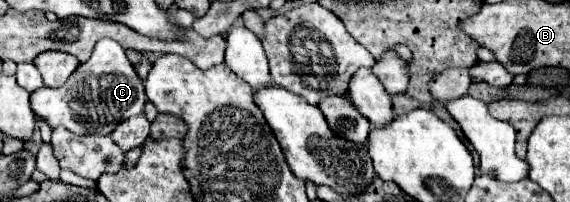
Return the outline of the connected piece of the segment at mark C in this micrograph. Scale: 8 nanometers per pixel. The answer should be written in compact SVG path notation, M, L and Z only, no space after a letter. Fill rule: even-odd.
M100 39L92 51L92 57L78 65L78 69L62 87L54 91L48 87L42 89L46 91L34 91L30 95L30 107L36 117L44 119L52 129L64 127L76 135L108 135L116 129L118 121L140 115L146 103L144 81L136 75L124 49L112 39ZM56 95L60 97L60 105L56 105Z

